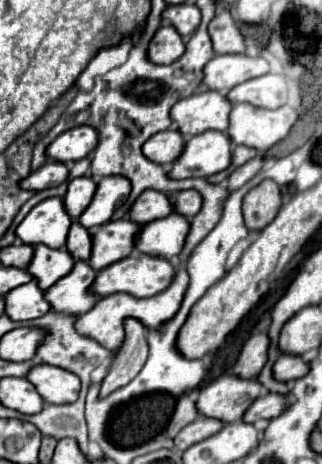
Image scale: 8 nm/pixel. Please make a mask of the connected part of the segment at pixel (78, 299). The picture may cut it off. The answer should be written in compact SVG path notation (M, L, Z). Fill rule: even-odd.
M76 261L68 275L44 291L48 303L52 303L52 311L66 315L82 315L90 311L96 303L96 297L88 293L94 277L96 273L88 267L86 261Z

